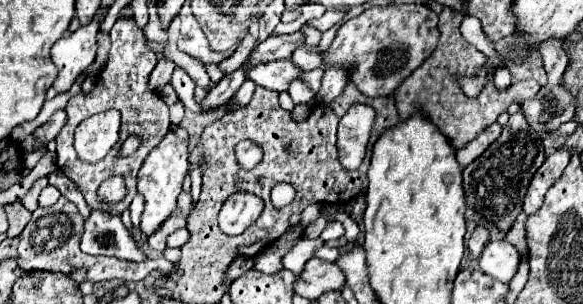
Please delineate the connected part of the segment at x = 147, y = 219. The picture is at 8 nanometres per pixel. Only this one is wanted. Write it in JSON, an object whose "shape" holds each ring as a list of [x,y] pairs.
{"shape":[[[179,125],[171,127],[157,149],[153,149],[153,153],[149,153],[149,157],[143,161],[137,175],[137,191],[145,199],[145,211],[141,215],[141,231],[145,235],[151,235],[171,213],[177,211],[177,195],[181,193],[181,185],[189,167],[189,133]]]}

